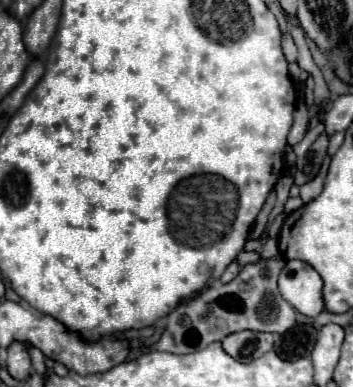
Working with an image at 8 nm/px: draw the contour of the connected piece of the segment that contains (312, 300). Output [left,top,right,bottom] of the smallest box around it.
[278,260,324,316]

